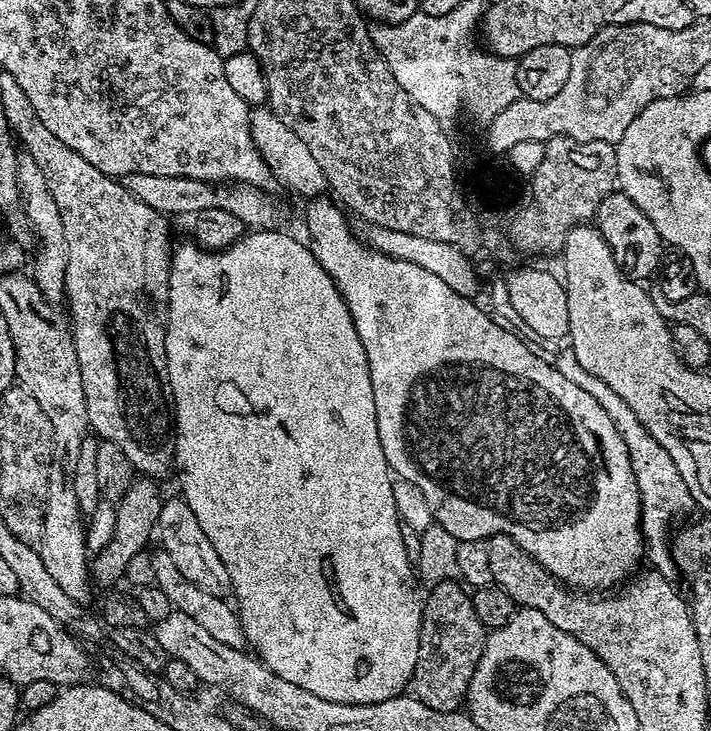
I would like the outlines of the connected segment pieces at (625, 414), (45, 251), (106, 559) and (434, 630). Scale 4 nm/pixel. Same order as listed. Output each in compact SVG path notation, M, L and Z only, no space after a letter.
M576 374L572 376L572 381L574 386L582 386L582 390L586 390L586 394L590 394L590 398L594 398L594 402L602 406L602 410L606 410L618 434L622 434L622 442L626 442L626 450L630 454L630 466L634 470L634 478L640 491L642 532L649 545L658 543L664 527L675 516L680 516L683 512L694 508L692 491L688 489L686 482L682 482L682 474L678 474L678 466L674 466L674 458L670 458L670 454L662 450L658 442L654 442L654 438L644 429L642 422L638 422L634 410L630 410L630 406L626 406L626 402L622 402L622 398L618 398L618 394L614 394L614 390L610 390L610 386L602 382L602 378Z
M20 150L16 154L16 177L20 187L20 198L24 201L24 213L32 227L36 239L34 255L36 261L32 264L30 275L32 281L42 290L44 297L52 304L59 305L64 300L64 287L66 286L66 242L62 234L62 214L58 214L58 206L50 189L46 187L46 178L42 170L38 170L38 162L30 158L30 154Z
M141 477L135 479L126 494L122 496L116 504L116 520L114 534L111 535L110 542L98 553L95 553L90 560L90 576L97 587L113 587L117 581L124 577L126 566L130 564L130 559L147 549L147 542L155 535L158 522L158 515L161 514L161 506L164 501L163 494L157 486L159 484L151 477Z
M444 580L427 590L429 592L422 600L424 613L418 662L414 666L410 688L416 699L430 706L430 710L454 712L468 699L470 678L474 678L478 658L482 658L486 629L478 614L474 614L471 595L459 583Z

